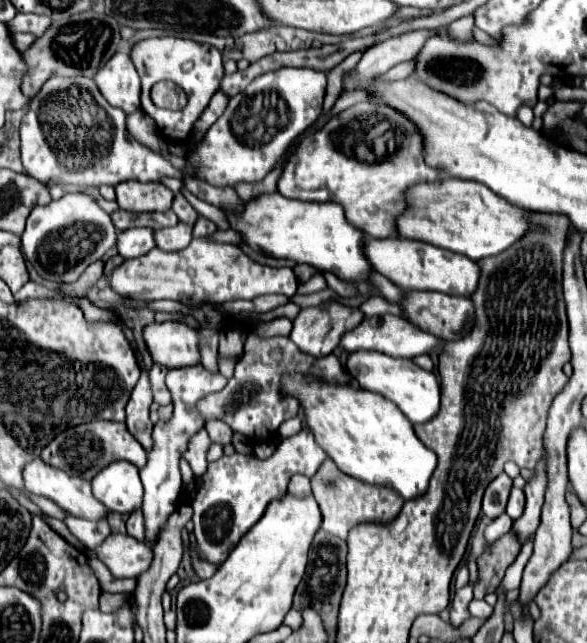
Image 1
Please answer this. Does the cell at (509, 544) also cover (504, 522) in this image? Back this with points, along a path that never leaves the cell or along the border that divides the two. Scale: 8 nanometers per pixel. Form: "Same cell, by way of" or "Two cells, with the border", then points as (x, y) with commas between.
Two cells, with the border (485, 552), (491, 549), (499, 538), (505, 536), (512, 529)

